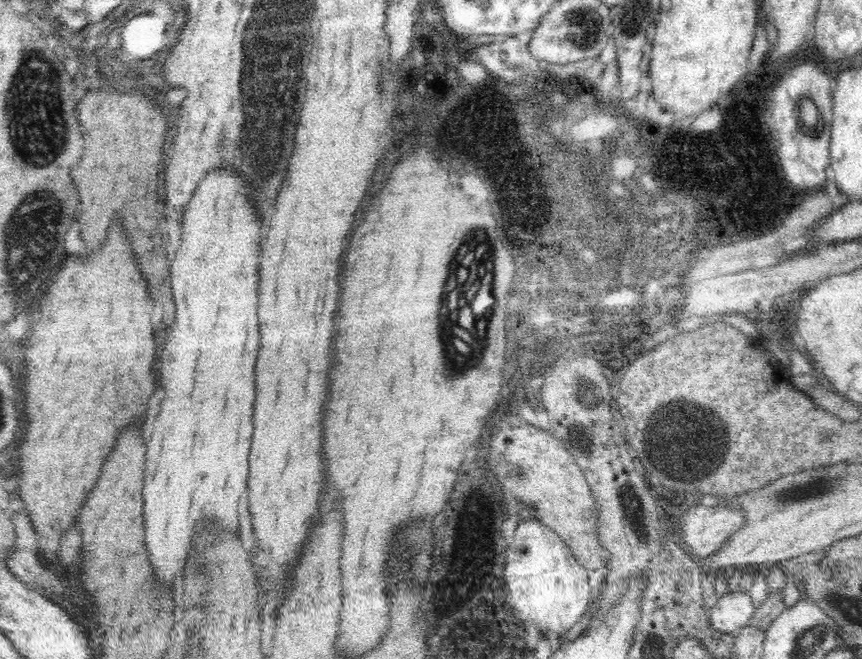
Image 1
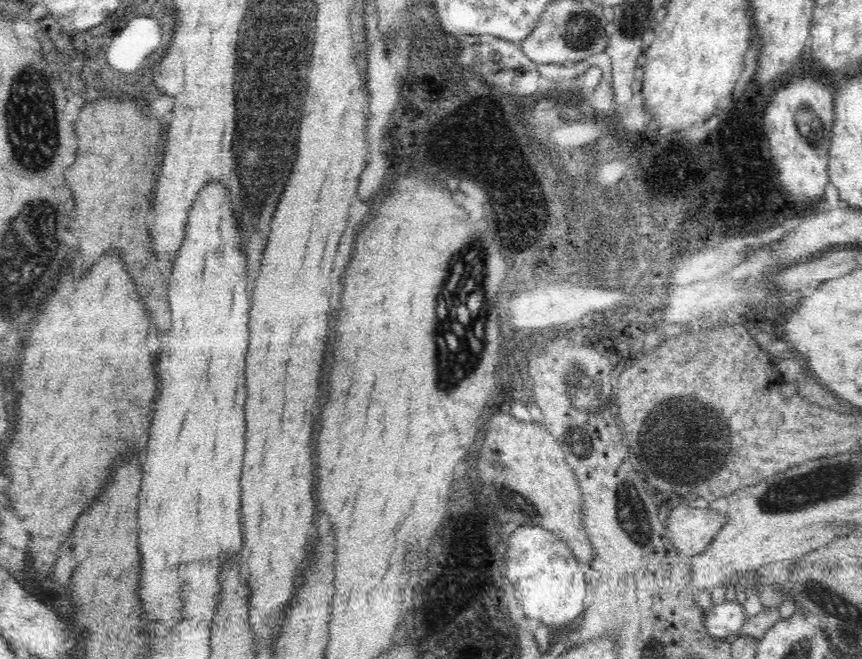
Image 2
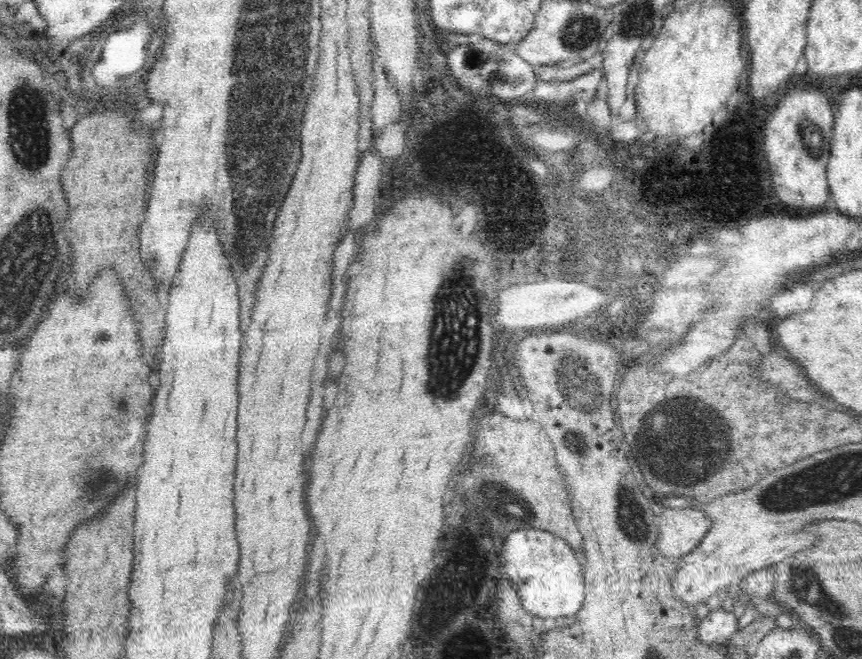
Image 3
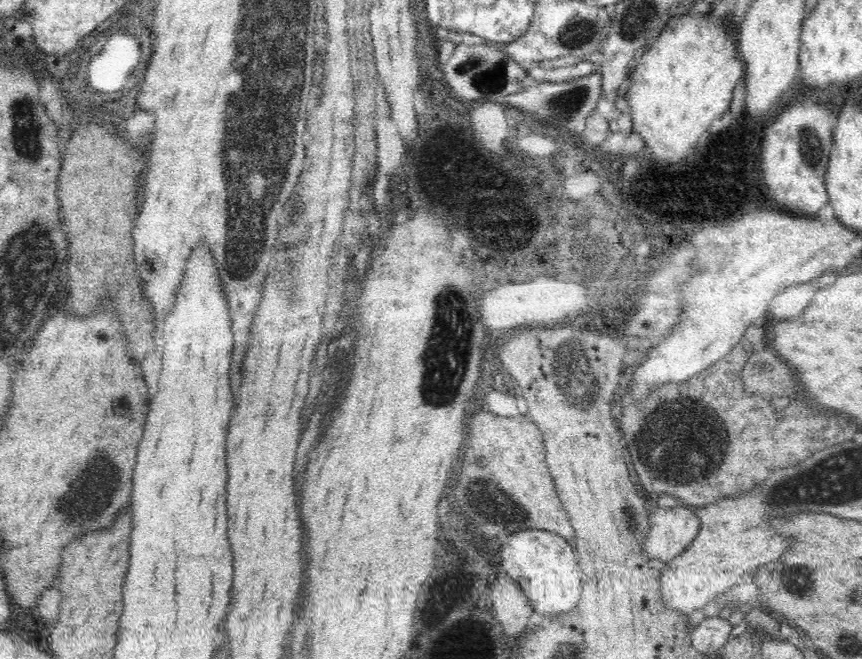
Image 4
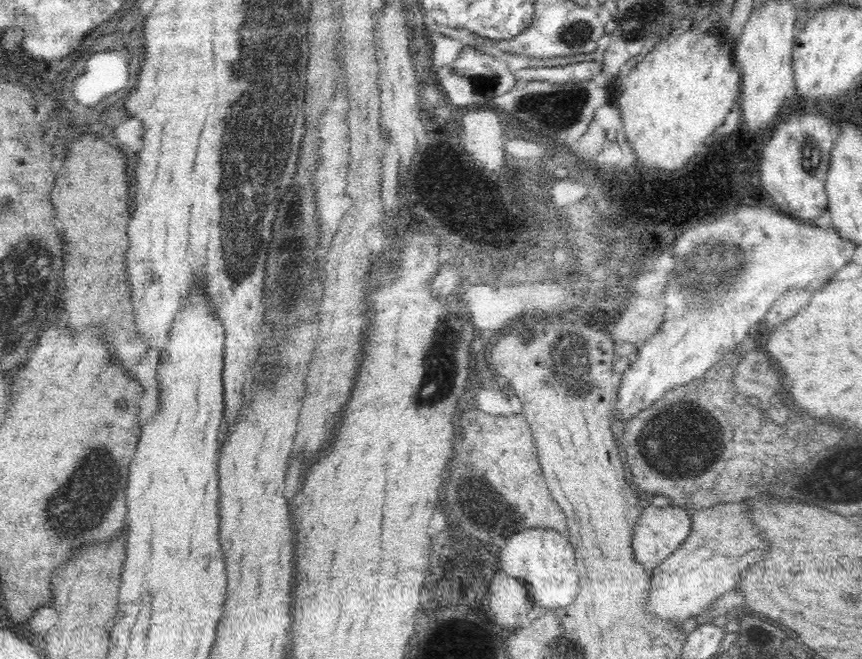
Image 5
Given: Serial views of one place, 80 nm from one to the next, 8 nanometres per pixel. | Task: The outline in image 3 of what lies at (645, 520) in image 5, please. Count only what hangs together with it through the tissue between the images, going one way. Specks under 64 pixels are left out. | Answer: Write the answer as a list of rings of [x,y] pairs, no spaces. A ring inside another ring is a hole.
[[[676,507],[664,508],[662,514],[655,516],[659,535],[656,548],[666,558],[674,558],[688,554],[705,537],[711,525],[701,508]]]

